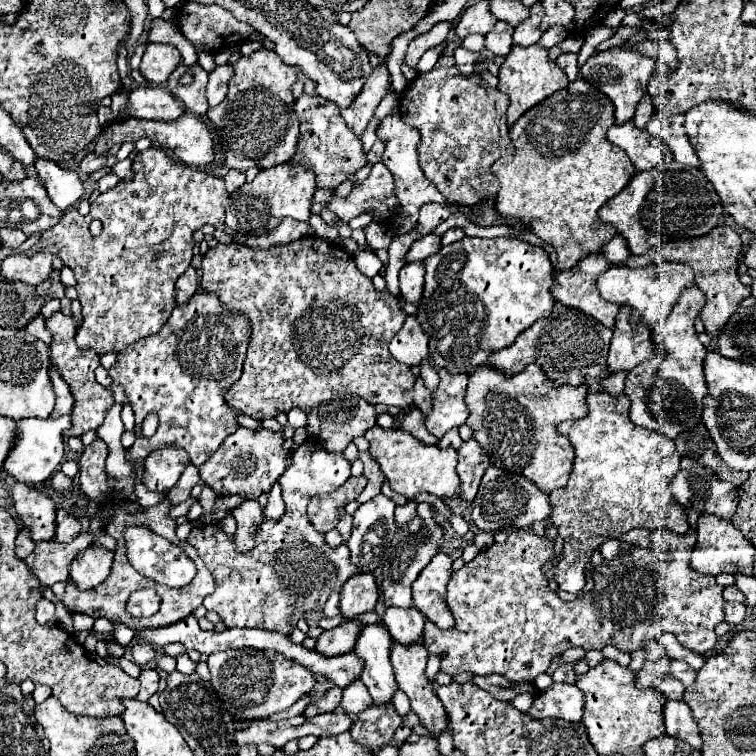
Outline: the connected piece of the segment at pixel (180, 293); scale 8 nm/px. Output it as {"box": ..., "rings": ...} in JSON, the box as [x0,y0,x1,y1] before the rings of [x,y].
{"box":[175,266,199,302],"rings":[[[189,266],[189,268],[177,278],[177,284],[175,284],[175,296],[179,298],[179,302],[185,302],[197,288],[199,288],[199,282],[197,282],[195,268]]]}

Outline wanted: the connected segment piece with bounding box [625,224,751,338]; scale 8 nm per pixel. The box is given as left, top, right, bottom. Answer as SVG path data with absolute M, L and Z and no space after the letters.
M717 224L717 228L713 228L711 232L699 236L699 238L685 238L679 242L667 242L663 246L649 250L643 256L629 256L629 260L625 264L631 268L647 266L653 262L665 262L665 260L681 260L681 262L689 264L695 272L695 284L707 296L707 302L701 308L701 320L705 324L705 330L713 338L717 338L721 324L725 324L725 320L729 320L729 316L735 312L739 300L743 300L751 294L751 288L739 280L737 266L739 266L741 250L743 250L743 242L741 242L741 236L735 232L735 228L731 228L729 224Z

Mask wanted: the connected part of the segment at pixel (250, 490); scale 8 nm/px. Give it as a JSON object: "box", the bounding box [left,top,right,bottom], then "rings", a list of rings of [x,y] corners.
{"box":[199,428,285,498],"rings":[[[239,428],[235,434],[225,438],[213,458],[209,458],[199,474],[205,484],[221,494],[243,494],[245,498],[257,498],[261,492],[269,492],[271,484],[277,482],[277,476],[285,472],[285,454],[283,436],[265,428],[249,430]]]}

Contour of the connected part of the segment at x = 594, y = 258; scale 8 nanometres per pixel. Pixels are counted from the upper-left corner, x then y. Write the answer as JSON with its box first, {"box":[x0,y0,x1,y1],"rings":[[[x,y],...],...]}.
{"box":[551,254,619,328],"rings":[[[589,254],[571,270],[555,274],[551,294],[555,302],[577,308],[599,320],[603,326],[615,328],[615,316],[619,312],[619,306],[601,300],[595,286],[597,276],[605,272],[605,268],[609,268],[609,262],[601,254]]]}

